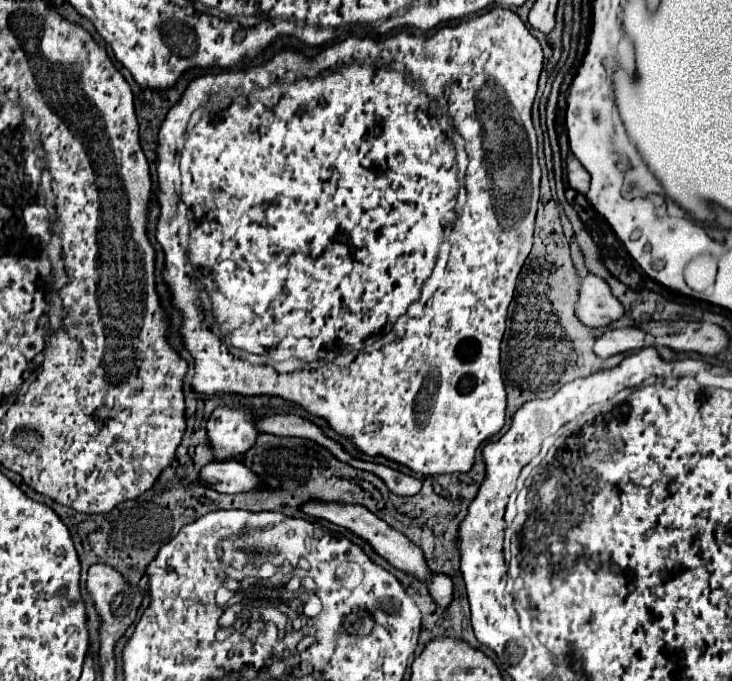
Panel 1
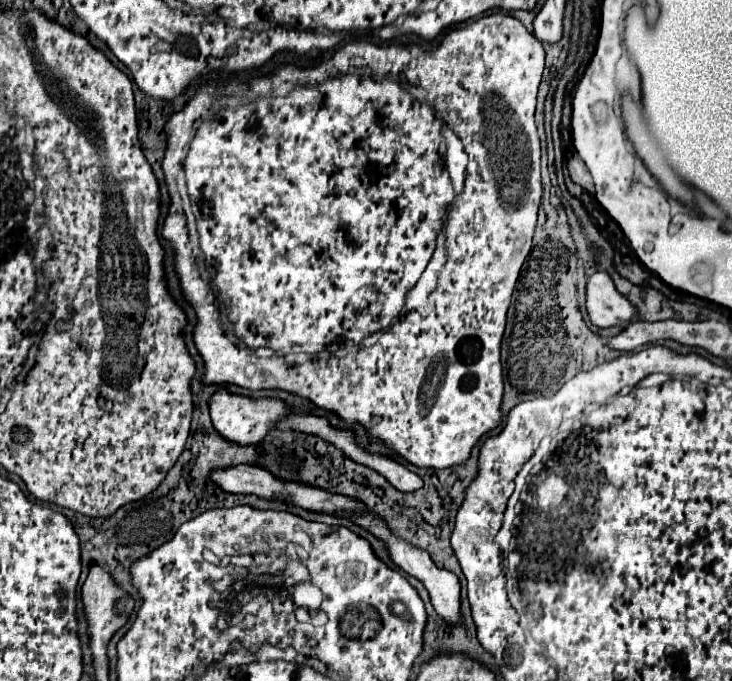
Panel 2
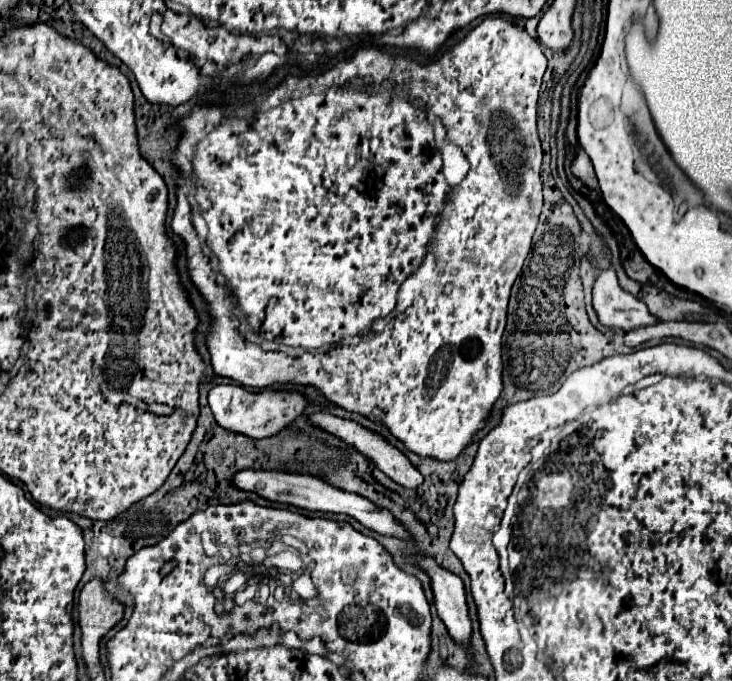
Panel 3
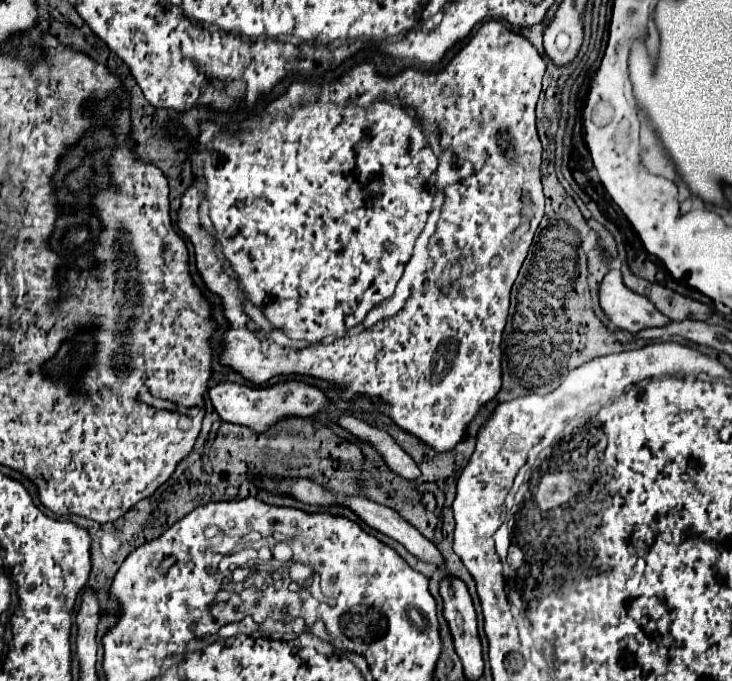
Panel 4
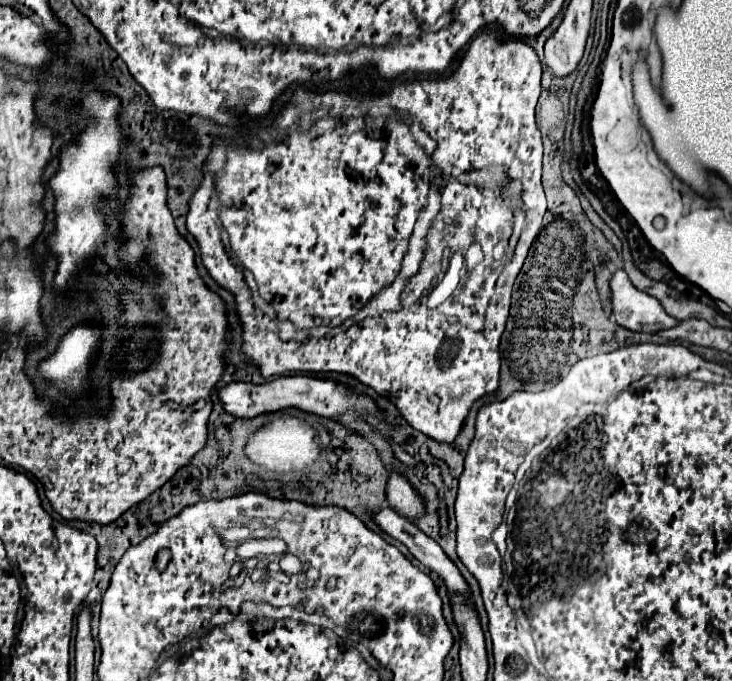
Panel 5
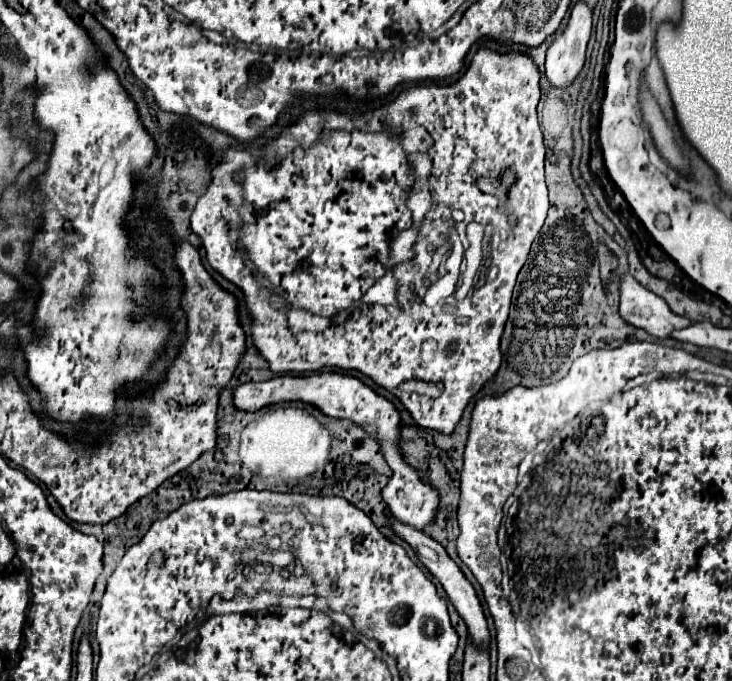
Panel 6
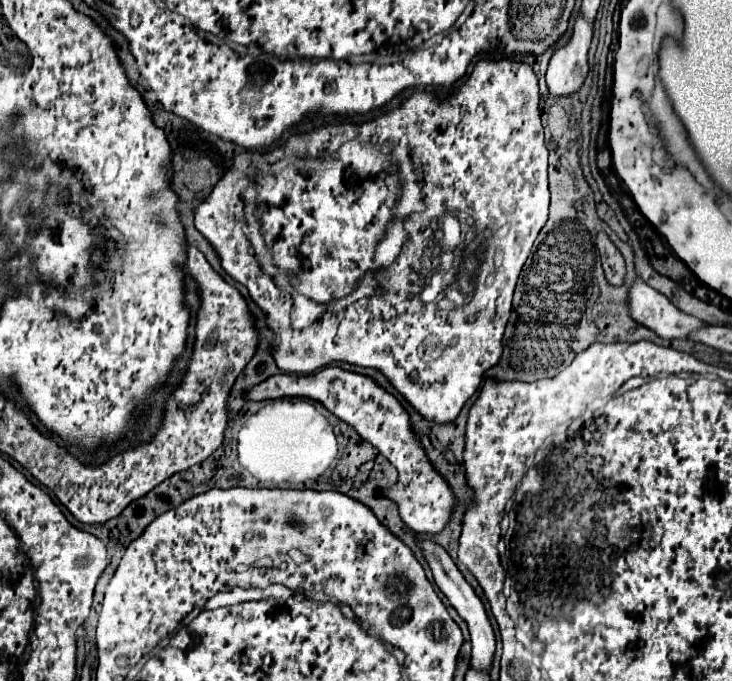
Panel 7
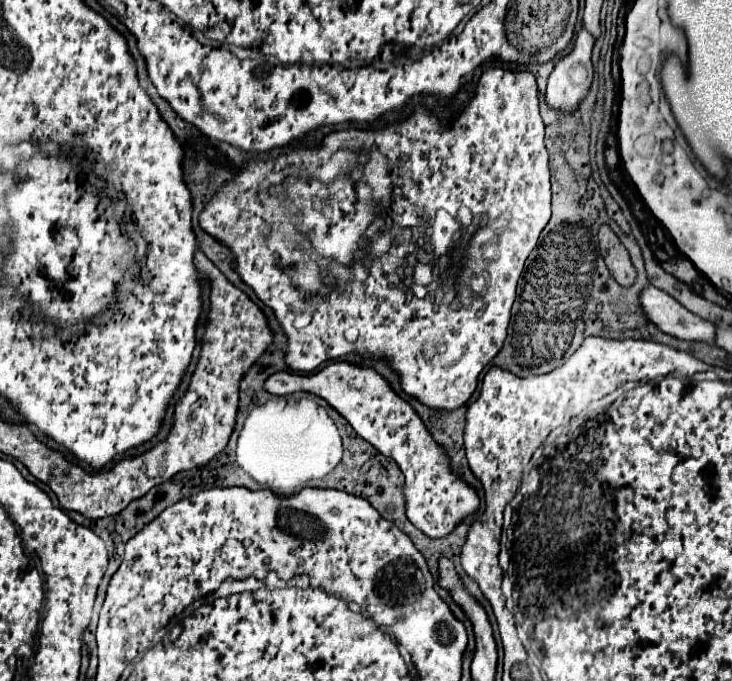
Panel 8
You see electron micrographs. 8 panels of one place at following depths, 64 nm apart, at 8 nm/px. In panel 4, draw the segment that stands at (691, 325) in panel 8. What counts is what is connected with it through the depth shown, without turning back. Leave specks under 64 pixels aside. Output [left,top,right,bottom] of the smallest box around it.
[600,270,670,334]

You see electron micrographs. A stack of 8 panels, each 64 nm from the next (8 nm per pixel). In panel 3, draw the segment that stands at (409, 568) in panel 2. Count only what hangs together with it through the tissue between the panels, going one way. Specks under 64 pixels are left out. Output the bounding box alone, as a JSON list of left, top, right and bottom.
[416,556,472,650]

